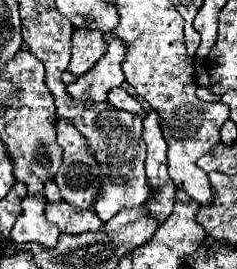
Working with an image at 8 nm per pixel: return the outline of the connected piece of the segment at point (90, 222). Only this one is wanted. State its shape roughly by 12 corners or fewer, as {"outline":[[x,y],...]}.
{"outline":[[48,202],[46,218],[66,234],[96,232],[104,222],[94,210]]}

